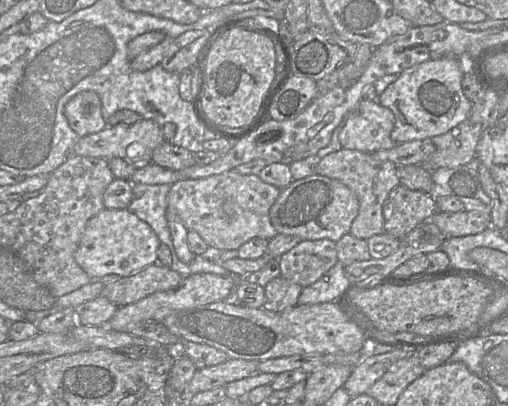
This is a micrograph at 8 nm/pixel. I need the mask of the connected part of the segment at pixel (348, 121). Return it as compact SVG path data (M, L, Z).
M362 98L340 124L339 142L343 148L374 153L391 149L396 142L391 139L394 113L376 100Z

